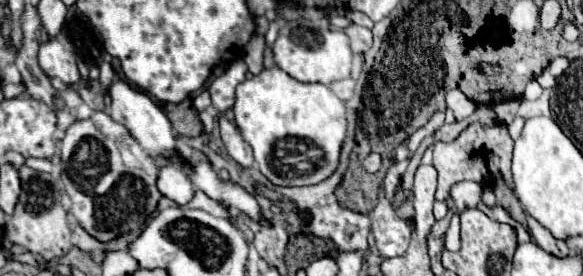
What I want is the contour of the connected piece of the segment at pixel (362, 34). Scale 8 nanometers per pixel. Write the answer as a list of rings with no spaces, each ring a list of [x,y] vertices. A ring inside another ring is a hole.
[[[348,25],[344,29],[344,33],[348,35],[350,39],[350,47],[354,53],[364,53],[366,49],[370,49],[372,45],[372,33],[366,29],[366,27],[360,27],[360,25]]]

